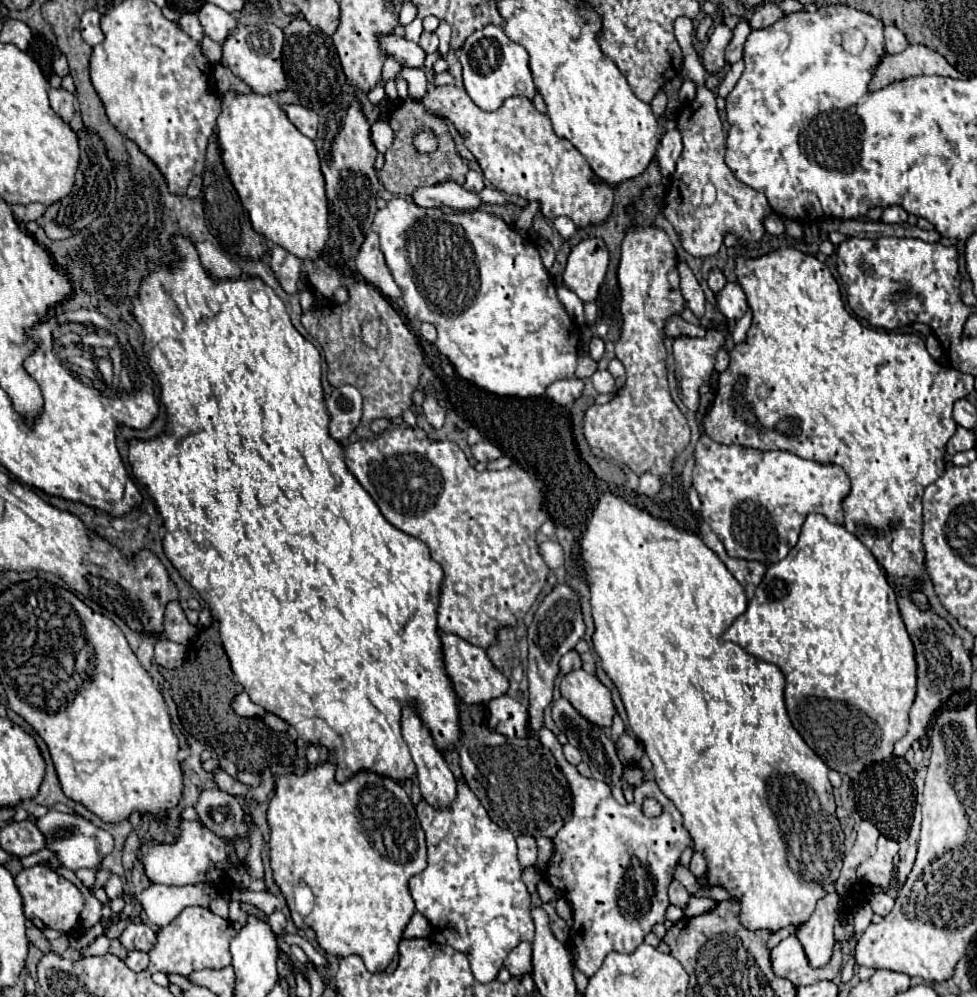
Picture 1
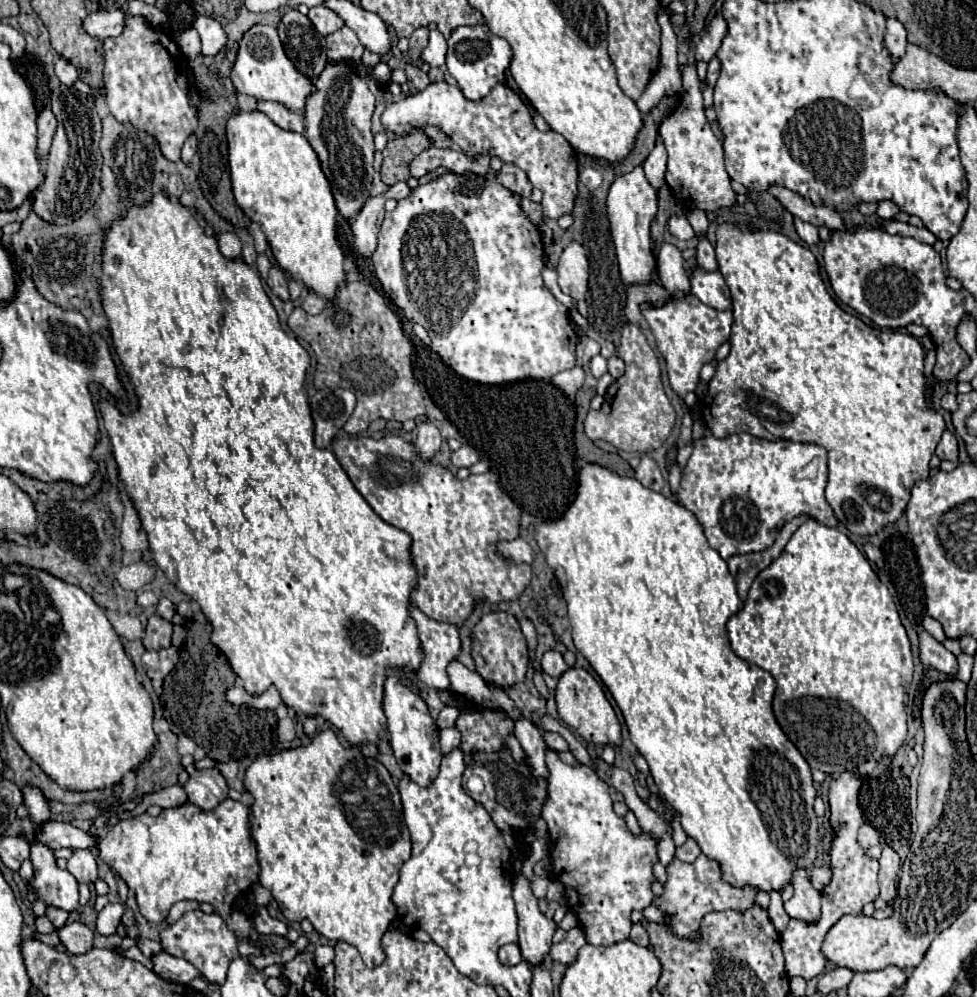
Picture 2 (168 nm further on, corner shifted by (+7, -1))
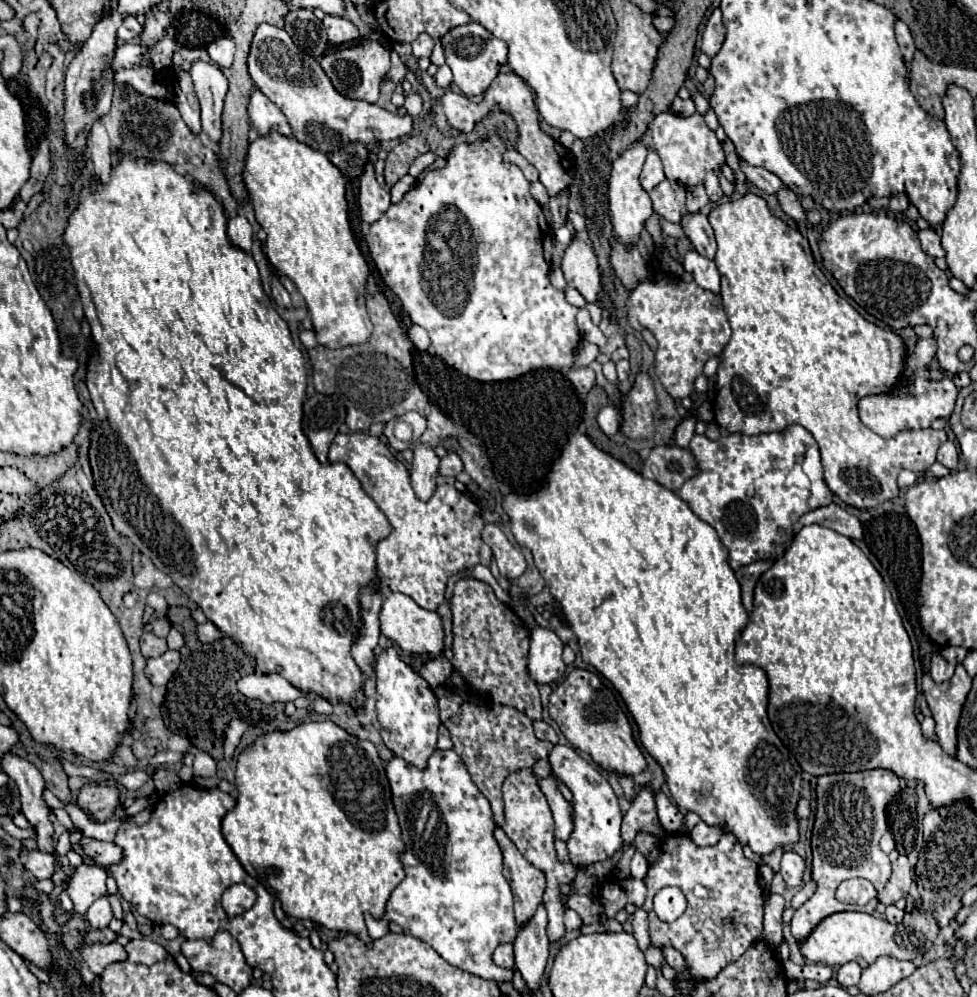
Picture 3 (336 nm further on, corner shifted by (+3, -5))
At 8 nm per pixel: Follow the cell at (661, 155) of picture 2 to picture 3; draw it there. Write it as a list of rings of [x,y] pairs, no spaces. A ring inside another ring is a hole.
[[[650,149],[646,163],[642,167],[642,173],[640,173],[640,185],[644,191],[652,191],[662,179],[664,179],[664,171],[662,171],[660,157],[656,155],[654,149]]]

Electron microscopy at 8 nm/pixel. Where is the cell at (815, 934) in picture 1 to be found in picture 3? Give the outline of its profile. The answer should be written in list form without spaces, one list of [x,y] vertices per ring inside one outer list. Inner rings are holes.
[[[792,849],[784,851],[784,855],[782,855],[782,863],[780,863],[780,873],[782,873],[786,885],[790,885],[790,887],[800,885],[804,869],[806,869],[804,859],[802,859],[798,853],[794,853]]]

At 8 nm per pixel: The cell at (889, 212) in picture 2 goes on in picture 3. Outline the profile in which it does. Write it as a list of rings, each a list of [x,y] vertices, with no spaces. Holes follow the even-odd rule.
[[[904,193],[892,195],[892,199],[890,199],[890,209],[892,209],[894,213],[904,213],[904,211],[908,209],[908,205],[910,205],[910,199],[908,199]]]

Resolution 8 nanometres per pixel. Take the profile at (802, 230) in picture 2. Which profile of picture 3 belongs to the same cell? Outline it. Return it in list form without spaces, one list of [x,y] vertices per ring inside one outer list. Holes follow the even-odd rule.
[[[782,187],[782,189],[776,193],[776,197],[778,197],[778,201],[780,201],[780,205],[782,205],[782,209],[784,209],[784,213],[786,213],[788,217],[796,219],[798,223],[808,225],[806,213],[804,213],[804,209],[802,209],[802,205],[800,205],[796,193],[792,193],[788,187]]]

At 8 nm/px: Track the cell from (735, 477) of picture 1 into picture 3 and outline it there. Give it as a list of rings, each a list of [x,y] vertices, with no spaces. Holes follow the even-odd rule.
[[[788,425],[782,431],[756,437],[732,433],[718,441],[710,441],[706,435],[694,435],[690,451],[698,459],[700,473],[688,479],[676,495],[684,499],[700,519],[716,529],[720,541],[730,551],[728,563],[732,569],[740,569],[754,561],[774,561],[790,545],[794,523],[804,513],[834,501],[832,491],[824,483],[818,445],[800,425]],[[798,453],[802,455],[802,471],[810,479],[810,487],[804,489],[786,485],[786,475],[794,467]]]

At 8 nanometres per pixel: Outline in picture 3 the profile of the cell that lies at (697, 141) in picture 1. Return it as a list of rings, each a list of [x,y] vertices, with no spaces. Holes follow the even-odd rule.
[[[664,111],[664,113],[656,115],[656,119],[650,123],[650,131],[652,131],[654,151],[662,159],[664,175],[668,179],[680,181],[680,183],[684,183],[688,187],[704,183],[710,201],[718,203],[724,193],[720,189],[716,171],[724,163],[724,151],[722,151],[720,141],[716,139],[714,131],[710,131],[706,127],[704,117],[700,113],[694,113],[692,117],[682,117],[682,115],[676,115],[672,111]]]

